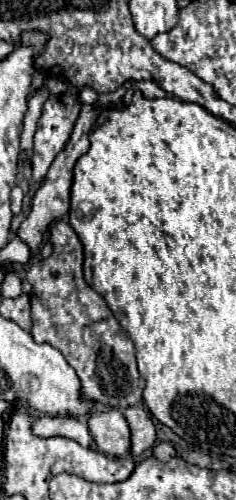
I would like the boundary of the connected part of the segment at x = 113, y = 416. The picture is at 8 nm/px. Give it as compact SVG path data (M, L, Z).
M119 410L93 412L89 414L89 432L97 448L109 456L127 456L129 454L129 426L125 416Z

